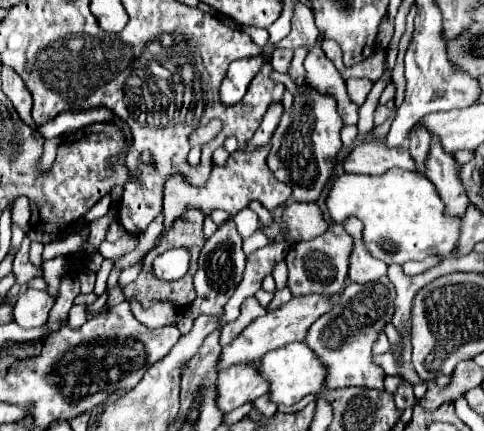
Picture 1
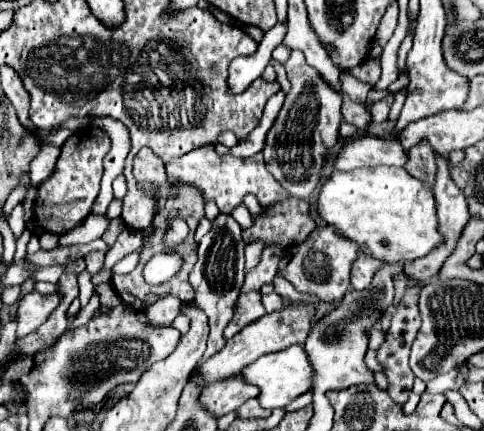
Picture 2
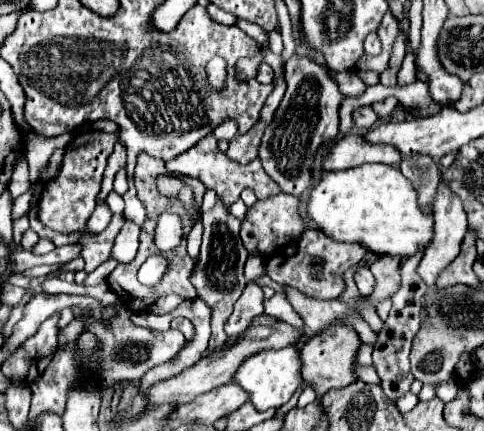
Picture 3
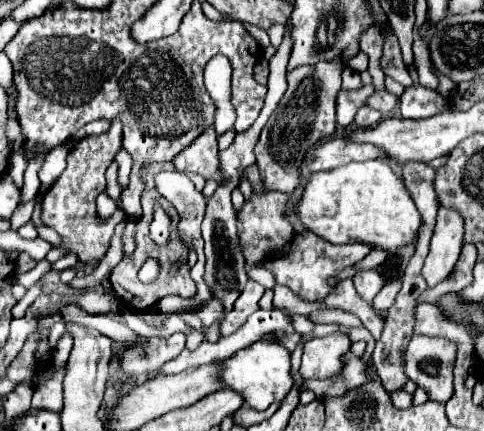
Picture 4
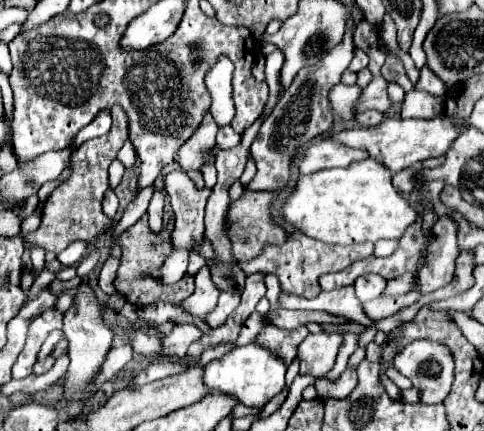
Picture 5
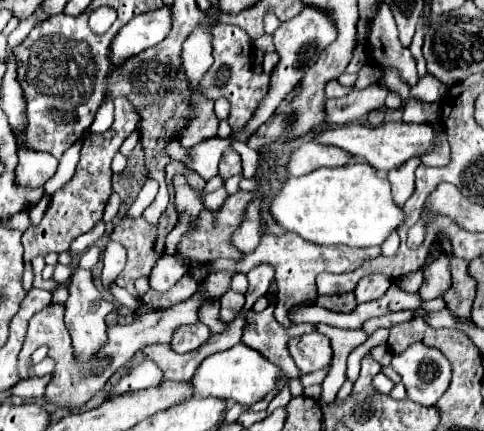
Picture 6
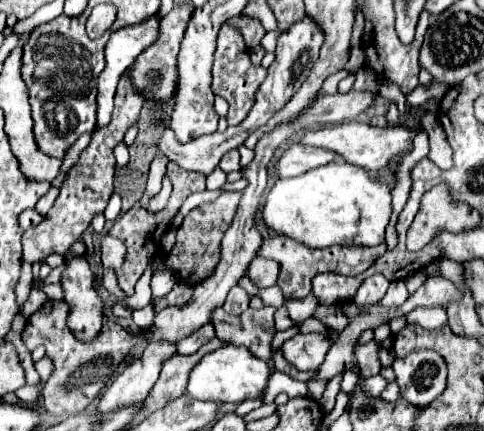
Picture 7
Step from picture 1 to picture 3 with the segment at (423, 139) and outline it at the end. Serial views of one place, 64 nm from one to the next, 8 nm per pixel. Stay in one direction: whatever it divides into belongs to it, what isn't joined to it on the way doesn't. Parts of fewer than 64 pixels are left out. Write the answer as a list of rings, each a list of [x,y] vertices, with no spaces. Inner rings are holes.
[[[412,154],[406,156],[400,164],[400,170],[412,184],[416,184],[416,192],[420,196],[420,204],[432,204],[432,196],[436,196],[436,188],[440,182],[440,168],[432,156]]]

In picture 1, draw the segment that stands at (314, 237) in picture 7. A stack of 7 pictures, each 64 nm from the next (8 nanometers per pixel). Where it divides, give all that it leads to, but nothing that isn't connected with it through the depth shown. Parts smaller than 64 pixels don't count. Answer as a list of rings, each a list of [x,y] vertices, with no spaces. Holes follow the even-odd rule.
[[[388,170],[384,176],[366,176],[366,174],[342,174],[336,178],[334,186],[330,188],[326,200],[330,218],[334,222],[342,222],[348,216],[356,216],[364,222],[364,244],[378,260],[386,264],[404,264],[408,260],[424,260],[428,256],[448,258],[456,252],[458,238],[460,238],[460,218],[448,216],[444,210],[444,202],[440,200],[434,184],[422,172],[408,172],[408,170]]]

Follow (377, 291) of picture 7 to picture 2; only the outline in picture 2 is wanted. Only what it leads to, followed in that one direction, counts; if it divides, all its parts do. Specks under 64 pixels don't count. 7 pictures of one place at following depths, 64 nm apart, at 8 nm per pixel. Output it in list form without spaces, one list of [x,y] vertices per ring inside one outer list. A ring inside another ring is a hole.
[[[362,252],[358,254],[356,262],[352,264],[352,274],[350,274],[350,282],[352,288],[356,290],[364,290],[370,286],[372,278],[376,276],[376,272],[382,268],[382,262],[372,258],[372,256],[364,256]]]

